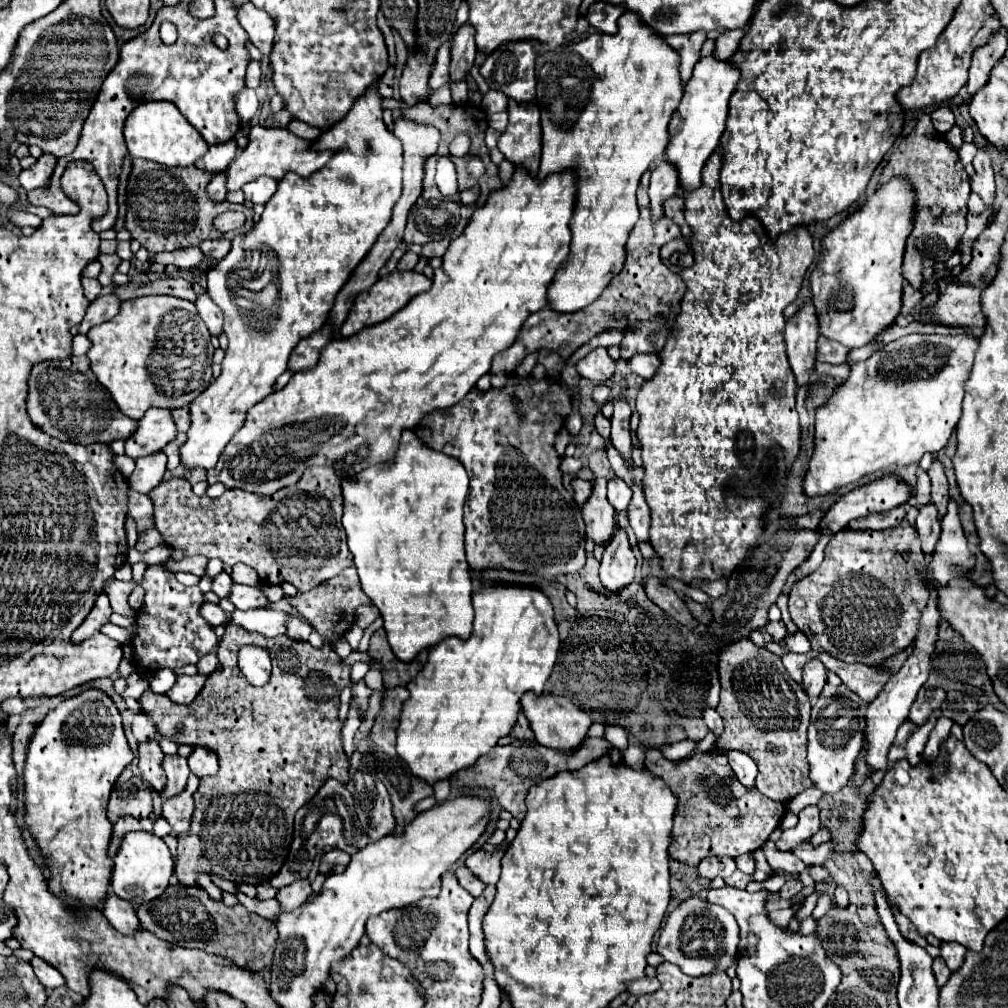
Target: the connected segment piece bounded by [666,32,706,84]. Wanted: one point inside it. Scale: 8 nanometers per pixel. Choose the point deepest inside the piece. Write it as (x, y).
(689, 46)

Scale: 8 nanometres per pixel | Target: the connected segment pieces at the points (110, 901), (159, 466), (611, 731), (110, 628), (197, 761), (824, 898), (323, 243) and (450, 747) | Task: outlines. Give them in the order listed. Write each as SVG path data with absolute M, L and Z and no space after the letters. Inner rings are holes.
M106 894L104 902L102 902L102 912L108 918L108 922L122 934L132 934L140 924L132 904L116 898L114 894Z
M156 452L152 456L144 456L136 460L136 468L130 474L130 484L134 490L148 494L152 488L156 488L166 472L166 454Z
M606 725L604 738L621 751L627 749L629 746L628 736L625 729L619 726Z
M112 622L104 624L104 628L102 628L100 632L104 632L106 636L112 638L112 640L116 640L119 644L125 644L130 640L130 634L126 628L116 626L116 624L112 624Z
M196 746L194 752L190 754L190 770L198 778L202 778L202 776L216 776L216 772L218 772L216 754L210 748Z
M823 893L818 899L817 905L814 908L812 915L814 918L819 919L826 914L831 908L834 907L832 898Z
M378 80L372 84L372 88L368 88L368 92L364 92L360 100L356 100L356 104L352 104L348 114L338 124L322 132L316 140L312 140L312 144L316 144L316 150L332 150L328 166L316 170L307 178L288 172L284 180L278 182L276 194L264 206L260 222L248 234L232 240L230 252L244 252L244 256L248 254L246 250L260 248L276 252L280 260L280 308L276 320L270 320L266 328L262 328L260 320L252 318L250 314L244 316L244 310L238 306L220 308L224 312L224 332L230 344L222 360L222 374L190 404L190 428L186 432L186 442L180 446L180 462L190 472L196 468L214 468L224 446L244 424L246 410L272 392L274 380L286 370L288 356L298 340L324 326L338 290L350 278L358 262L368 254L380 232L388 226L396 200L400 198L402 144L382 120L382 96L378 92ZM256 346L260 346L260 362L256 362Z
M484 582L480 586L480 590L476 590L472 594L472 604L474 604L474 630L470 634L468 640L460 640L458 636L448 636L442 642L438 642L436 646L432 646L432 650L428 652L428 662L424 664L424 668L418 672L418 676L408 684L410 690L410 698L404 702L402 714L400 714L400 726L398 726L398 744L396 750L400 754L400 758L406 760L406 764L410 766L412 774L424 778L428 784L434 784L436 780L442 778L450 778L450 774L472 766L482 754L486 754L492 746L496 746L498 738L506 736L512 728L512 724L516 722L516 714L520 712L520 696L528 690L542 694L548 676L552 674L554 662L556 662L556 654L560 648L560 638L558 638L558 630L556 630L556 622L554 622L554 608L550 604L550 598L534 586L522 586L522 584L496 584L496 582Z

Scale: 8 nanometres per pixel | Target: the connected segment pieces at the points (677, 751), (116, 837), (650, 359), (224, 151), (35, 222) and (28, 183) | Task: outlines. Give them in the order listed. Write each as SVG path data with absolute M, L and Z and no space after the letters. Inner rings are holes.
M682 740L682 742L676 742L676 744L670 744L670 746L662 746L662 754L668 758L668 760L682 760L686 758L688 754L692 754L696 750L698 742L696 740Z
M124 816L124 818L120 818L120 820L114 824L114 828L112 828L112 838L110 838L110 846L108 846L108 856L110 856L110 858L118 852L118 846L120 846L122 836L124 836L126 832L130 832L130 830L140 830L138 820L132 818L132 816Z
M636 354L630 360L626 360L626 366L630 372L642 376L642 378L652 378L660 360L656 354Z
M228 140L224 144L212 144L208 148L208 152L196 162L196 166L216 174L216 172L222 172L228 168L228 164L234 160L234 154L236 154L236 142L234 140Z
M9 209L8 218L21 228L24 226L36 226L38 228L42 224L42 220L38 216L34 216L34 214L25 211L12 211Z
M42 154L32 168L20 172L20 176L18 176L20 184L26 190L48 186L48 180L50 180L50 174L52 174L54 166L56 166L56 158L52 154Z

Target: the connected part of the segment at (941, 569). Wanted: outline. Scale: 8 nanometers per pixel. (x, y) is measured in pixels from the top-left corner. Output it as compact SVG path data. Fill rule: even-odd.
M950 500L948 512L942 518L942 536L936 544L930 570L938 584L946 584L960 570L972 568L974 562L976 562L976 556L968 550L968 542L960 526L958 504L956 500Z

